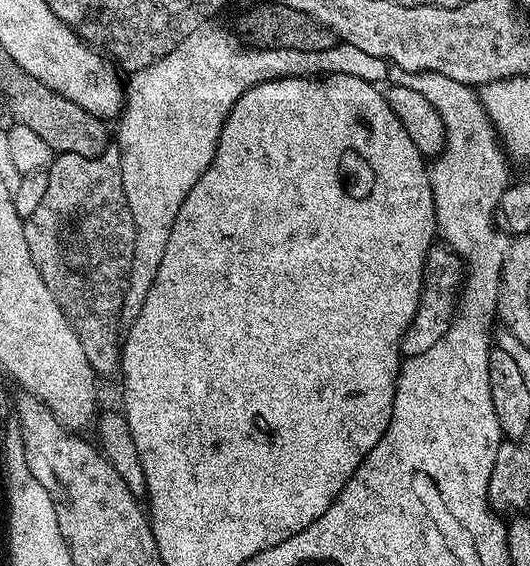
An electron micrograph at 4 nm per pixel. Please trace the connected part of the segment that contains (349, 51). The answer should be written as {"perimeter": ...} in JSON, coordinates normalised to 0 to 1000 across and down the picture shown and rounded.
{"perimeter":[[[404,39],[377,42],[351,67],[343,67],[343,74],[336,74],[336,81],[328,81],[328,88],[321,88],[321,95],[313,95],[306,102],[298,102],[298,110],[291,110],[283,117],[275,117],[268,124],[247,129],[238,141],[238,182],[223,207],[226,228],[217,228],[215,254],[223,258],[221,283],[226,290],[226,306],[230,307],[230,329],[234,330],[234,348],[242,359],[242,380],[245,387],[245,403],[253,412],[253,463],[249,465],[249,482],[242,493],[242,518],[234,528],[230,541],[228,567],[247,569],[253,562],[260,562],[260,555],[268,548],[268,534],[275,534],[275,519],[283,512],[283,505],[291,498],[291,491],[298,484],[298,470],[306,470],[306,456],[313,456],[313,428],[321,428],[321,406],[328,406],[328,385],[336,385],[336,371],[343,371],[343,357],[351,357],[351,343],[358,343],[358,336],[366,336],[366,322],[374,322],[374,314],[381,314],[381,307],[389,307],[389,300],[396,293],[396,286],[408,270],[411,258],[411,244],[419,237],[419,223],[426,216],[426,208],[434,201],[434,194],[442,187],[442,180],[449,180],[449,173],[457,173],[457,166],[464,166],[468,155],[492,148],[502,143],[528,141],[532,136],[579,134],[602,138],[609,133],[653,131],[657,136],[683,138],[692,148],[715,150],[732,138],[734,113],[728,106],[709,102],[706,97],[685,94],[674,83],[658,78],[638,74],[632,83],[615,90],[558,90],[540,88],[526,81],[509,85],[494,85],[489,81],[474,81],[466,76],[457,78],[438,58],[421,57],[409,49]]]}

